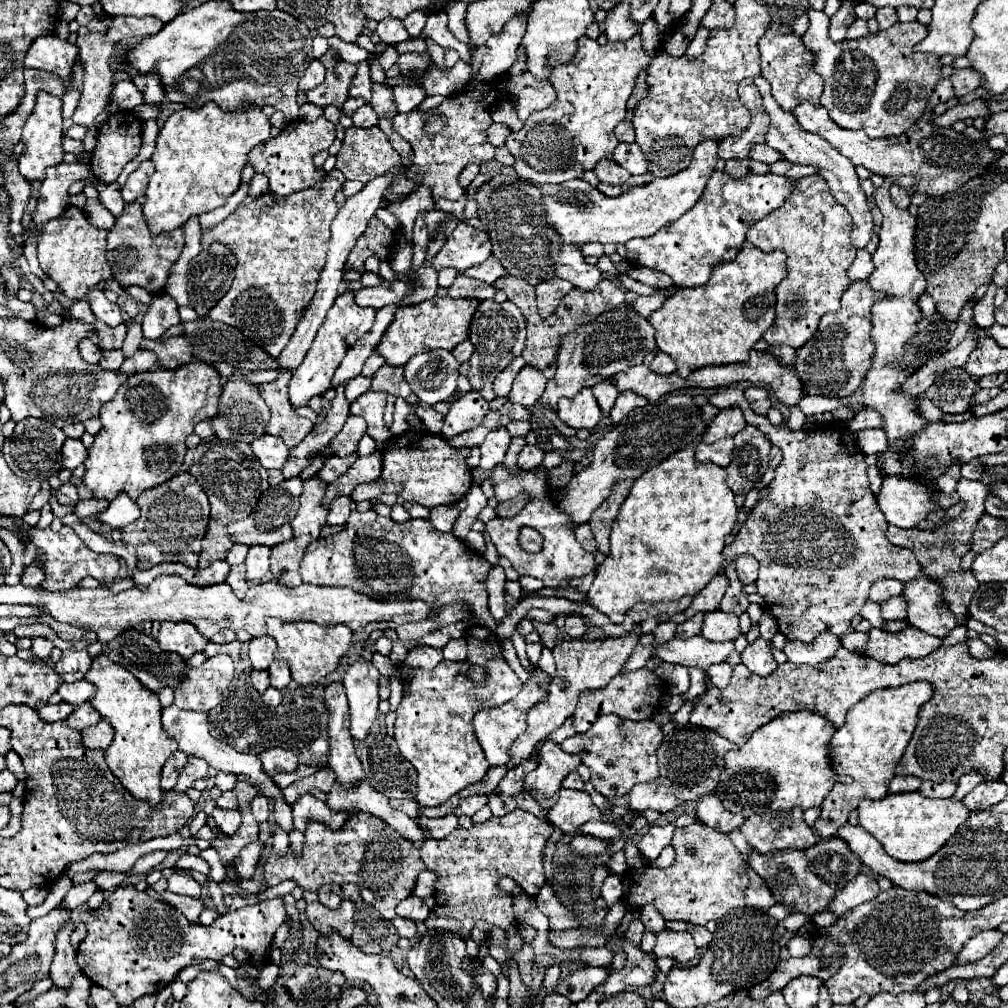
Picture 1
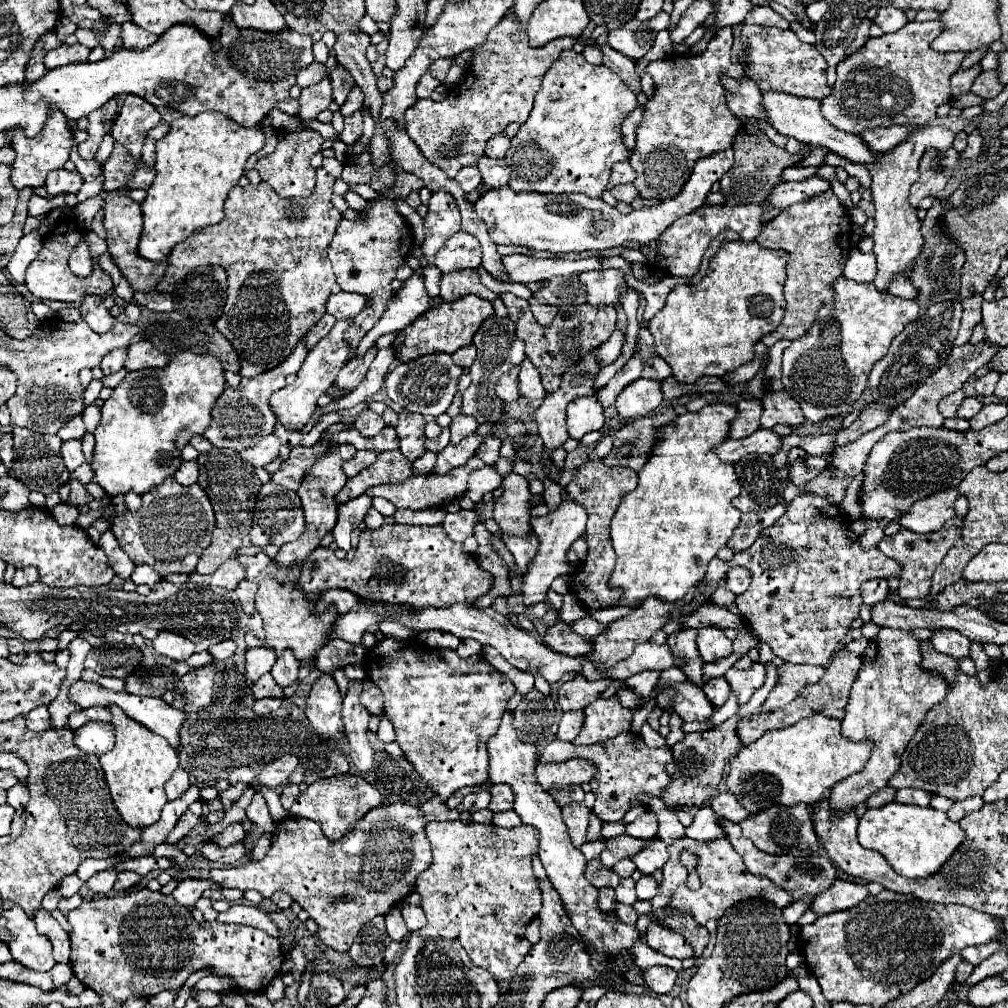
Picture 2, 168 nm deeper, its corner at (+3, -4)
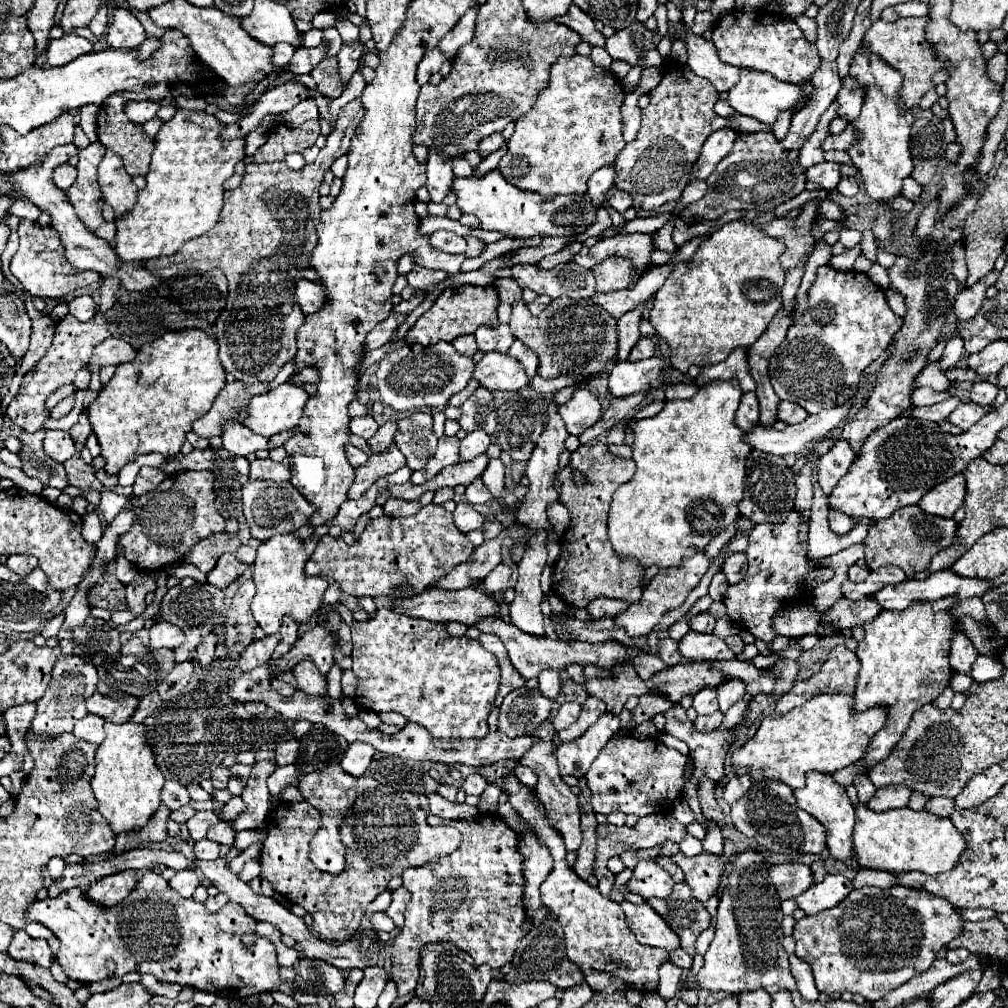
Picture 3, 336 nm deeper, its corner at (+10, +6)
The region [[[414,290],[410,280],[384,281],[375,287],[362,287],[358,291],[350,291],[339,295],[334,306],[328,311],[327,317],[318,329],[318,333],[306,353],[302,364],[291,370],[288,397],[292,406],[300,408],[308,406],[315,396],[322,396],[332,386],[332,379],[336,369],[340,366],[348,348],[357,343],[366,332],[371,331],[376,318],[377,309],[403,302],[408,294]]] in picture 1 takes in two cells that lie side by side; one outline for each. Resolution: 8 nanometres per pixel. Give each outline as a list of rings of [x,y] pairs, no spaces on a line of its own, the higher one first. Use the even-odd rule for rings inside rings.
[[[410,280],[384,281],[375,287],[362,287],[354,292],[355,303],[360,307],[372,307],[372,309],[381,309],[403,302],[408,294],[414,290],[414,285]]]
[[[350,290],[335,299],[334,306],[330,308],[324,323],[318,329],[302,364],[291,370],[288,397],[292,406],[297,408],[308,406],[313,397],[322,396],[330,389],[335,371],[344,360],[348,348],[357,343],[366,332],[371,331],[376,318],[376,311],[377,309],[372,309],[372,307],[357,305],[354,292]]]

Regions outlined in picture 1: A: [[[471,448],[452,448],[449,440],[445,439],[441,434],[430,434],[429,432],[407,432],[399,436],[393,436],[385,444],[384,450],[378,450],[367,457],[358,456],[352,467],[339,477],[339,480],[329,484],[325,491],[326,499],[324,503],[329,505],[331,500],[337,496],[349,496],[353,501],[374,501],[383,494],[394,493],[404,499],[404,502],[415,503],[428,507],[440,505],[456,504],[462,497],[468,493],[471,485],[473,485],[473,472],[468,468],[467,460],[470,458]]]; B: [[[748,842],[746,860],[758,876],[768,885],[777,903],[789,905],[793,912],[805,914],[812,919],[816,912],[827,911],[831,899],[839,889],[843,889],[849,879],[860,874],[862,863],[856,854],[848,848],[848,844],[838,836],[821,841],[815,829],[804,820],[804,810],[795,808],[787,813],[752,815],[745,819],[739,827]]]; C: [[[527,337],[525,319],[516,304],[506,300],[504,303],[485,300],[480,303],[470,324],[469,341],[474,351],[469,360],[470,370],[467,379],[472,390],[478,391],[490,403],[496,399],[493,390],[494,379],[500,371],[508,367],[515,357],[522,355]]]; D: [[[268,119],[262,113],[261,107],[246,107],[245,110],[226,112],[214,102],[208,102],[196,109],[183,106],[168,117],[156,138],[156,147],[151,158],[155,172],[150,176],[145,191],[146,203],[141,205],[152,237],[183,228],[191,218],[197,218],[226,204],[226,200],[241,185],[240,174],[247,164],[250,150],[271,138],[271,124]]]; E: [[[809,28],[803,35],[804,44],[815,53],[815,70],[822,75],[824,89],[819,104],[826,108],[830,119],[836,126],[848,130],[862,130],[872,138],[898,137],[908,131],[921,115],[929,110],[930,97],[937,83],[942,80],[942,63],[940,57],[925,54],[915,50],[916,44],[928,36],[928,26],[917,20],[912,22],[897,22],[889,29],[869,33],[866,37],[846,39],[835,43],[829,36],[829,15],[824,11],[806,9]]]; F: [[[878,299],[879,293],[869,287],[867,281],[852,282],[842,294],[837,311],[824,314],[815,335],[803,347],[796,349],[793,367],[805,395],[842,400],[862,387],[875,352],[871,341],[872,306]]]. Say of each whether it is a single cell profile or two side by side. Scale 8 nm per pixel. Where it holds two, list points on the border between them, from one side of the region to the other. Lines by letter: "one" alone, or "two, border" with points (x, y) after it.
A: two, border (383, 450), (382, 468), (379, 476), (359, 484), (349, 496)
B: two, border (818, 839), (807, 848), (782, 848), (766, 853), (760, 853), (751, 846), (749, 847)
C: one
D: one
E: one
F: one

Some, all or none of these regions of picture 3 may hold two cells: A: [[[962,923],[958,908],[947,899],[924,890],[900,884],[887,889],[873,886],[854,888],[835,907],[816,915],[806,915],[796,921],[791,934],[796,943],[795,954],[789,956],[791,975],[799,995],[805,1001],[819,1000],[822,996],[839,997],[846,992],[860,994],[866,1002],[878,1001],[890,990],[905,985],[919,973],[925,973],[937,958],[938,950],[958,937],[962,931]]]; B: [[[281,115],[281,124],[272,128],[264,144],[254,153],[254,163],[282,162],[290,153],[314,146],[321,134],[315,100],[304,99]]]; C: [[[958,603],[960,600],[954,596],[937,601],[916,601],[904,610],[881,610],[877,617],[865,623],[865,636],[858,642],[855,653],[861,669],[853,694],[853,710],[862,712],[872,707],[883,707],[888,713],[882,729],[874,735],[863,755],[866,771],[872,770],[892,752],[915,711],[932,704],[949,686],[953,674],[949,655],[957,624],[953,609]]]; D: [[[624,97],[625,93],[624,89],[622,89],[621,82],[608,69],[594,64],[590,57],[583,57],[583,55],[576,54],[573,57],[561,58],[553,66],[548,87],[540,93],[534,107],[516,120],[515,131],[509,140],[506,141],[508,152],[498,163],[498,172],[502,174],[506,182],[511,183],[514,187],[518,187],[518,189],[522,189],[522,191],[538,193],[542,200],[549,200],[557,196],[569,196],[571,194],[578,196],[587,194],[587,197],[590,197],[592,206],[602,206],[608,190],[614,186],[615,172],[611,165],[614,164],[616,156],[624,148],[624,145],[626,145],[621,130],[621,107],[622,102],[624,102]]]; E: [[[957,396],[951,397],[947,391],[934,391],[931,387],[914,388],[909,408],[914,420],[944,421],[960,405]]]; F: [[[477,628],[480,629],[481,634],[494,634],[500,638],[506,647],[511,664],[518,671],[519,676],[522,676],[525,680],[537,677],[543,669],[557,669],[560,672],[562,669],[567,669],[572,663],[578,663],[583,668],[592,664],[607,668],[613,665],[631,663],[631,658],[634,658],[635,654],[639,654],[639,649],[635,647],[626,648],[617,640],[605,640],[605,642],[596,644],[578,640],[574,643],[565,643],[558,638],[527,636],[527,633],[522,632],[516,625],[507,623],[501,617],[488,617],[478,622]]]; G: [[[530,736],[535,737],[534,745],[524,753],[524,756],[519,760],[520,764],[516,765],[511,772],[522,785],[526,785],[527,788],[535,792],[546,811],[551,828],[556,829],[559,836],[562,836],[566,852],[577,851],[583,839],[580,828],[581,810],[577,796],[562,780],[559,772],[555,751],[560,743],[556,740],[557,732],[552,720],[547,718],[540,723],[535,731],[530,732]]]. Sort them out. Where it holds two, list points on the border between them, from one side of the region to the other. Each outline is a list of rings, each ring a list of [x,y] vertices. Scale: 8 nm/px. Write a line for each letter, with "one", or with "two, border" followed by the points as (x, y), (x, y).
A: two, border (794, 954), (809, 967), (813, 975), (815, 987), (822, 995)
B: two, border (317, 120), (309, 118), (298, 126), (292, 127), (282, 123)
C: one
D: two, border (610, 166), (608, 164), (601, 166), (588, 178), (586, 182), (587, 193)
E: two, border (950, 397), (934, 404), (912, 406)
F: one
G: two, border (520, 764), (527, 766), (535, 774), (537, 782), (534, 785), (534, 790)

